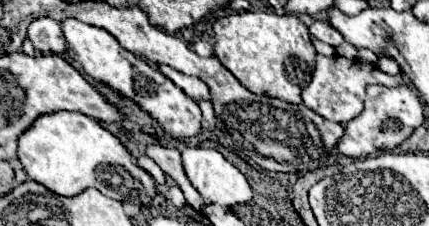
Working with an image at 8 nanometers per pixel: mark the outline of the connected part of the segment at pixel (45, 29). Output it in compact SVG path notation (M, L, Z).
M38 17L28 27L28 39L40 53L64 53L66 39L60 23L52 17Z

